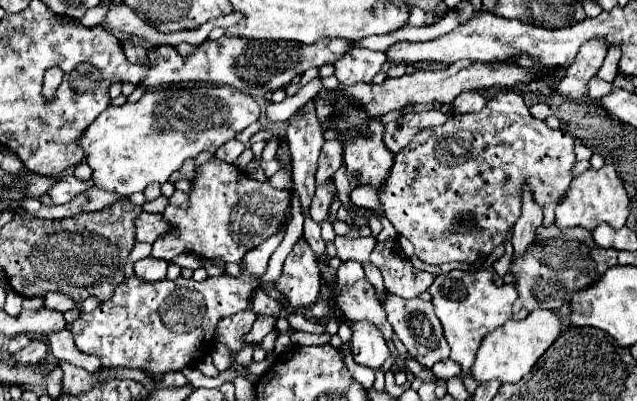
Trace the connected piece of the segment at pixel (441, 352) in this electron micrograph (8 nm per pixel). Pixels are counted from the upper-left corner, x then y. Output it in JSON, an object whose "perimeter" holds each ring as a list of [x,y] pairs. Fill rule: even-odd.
{"perimeter":[[[385,292],[383,296],[385,298],[383,298],[381,304],[383,304],[383,310],[387,314],[387,320],[393,326],[397,338],[405,344],[407,352],[413,354],[413,358],[417,358],[427,368],[431,368],[435,362],[449,358],[449,344],[445,342],[441,322],[435,316],[433,304],[429,300],[421,300],[421,298],[409,298],[407,300],[407,298],[395,296],[391,292]]]}

